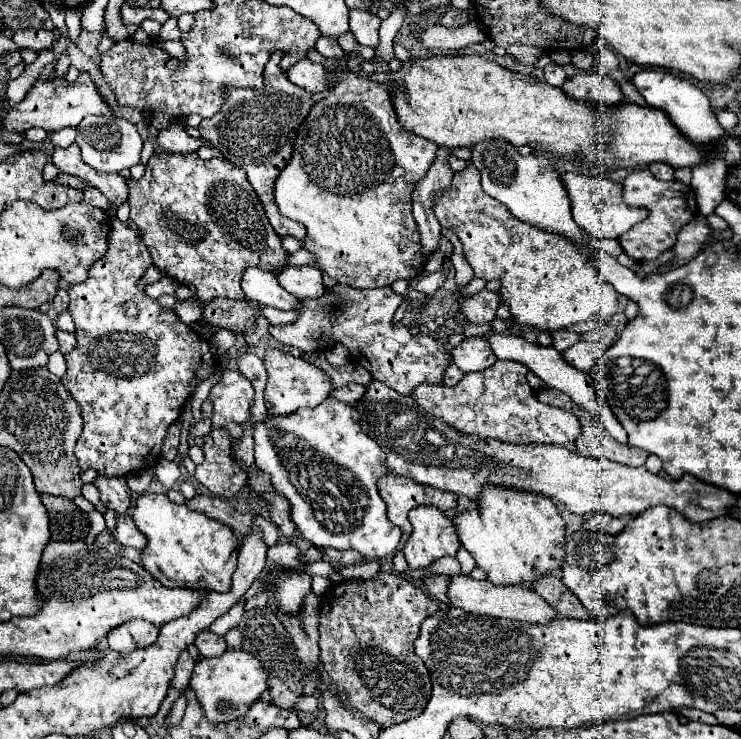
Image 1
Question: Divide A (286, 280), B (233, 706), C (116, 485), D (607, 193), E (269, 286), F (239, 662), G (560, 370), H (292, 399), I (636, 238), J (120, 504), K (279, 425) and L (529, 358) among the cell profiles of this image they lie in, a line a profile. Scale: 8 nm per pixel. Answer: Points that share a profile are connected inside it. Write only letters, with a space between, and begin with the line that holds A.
A
B F
C J
D
E
G L
H
I
K

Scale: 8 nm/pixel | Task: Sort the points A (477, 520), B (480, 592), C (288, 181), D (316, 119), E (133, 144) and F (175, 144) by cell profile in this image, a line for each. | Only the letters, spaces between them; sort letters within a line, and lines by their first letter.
A
B
C D
E
F

